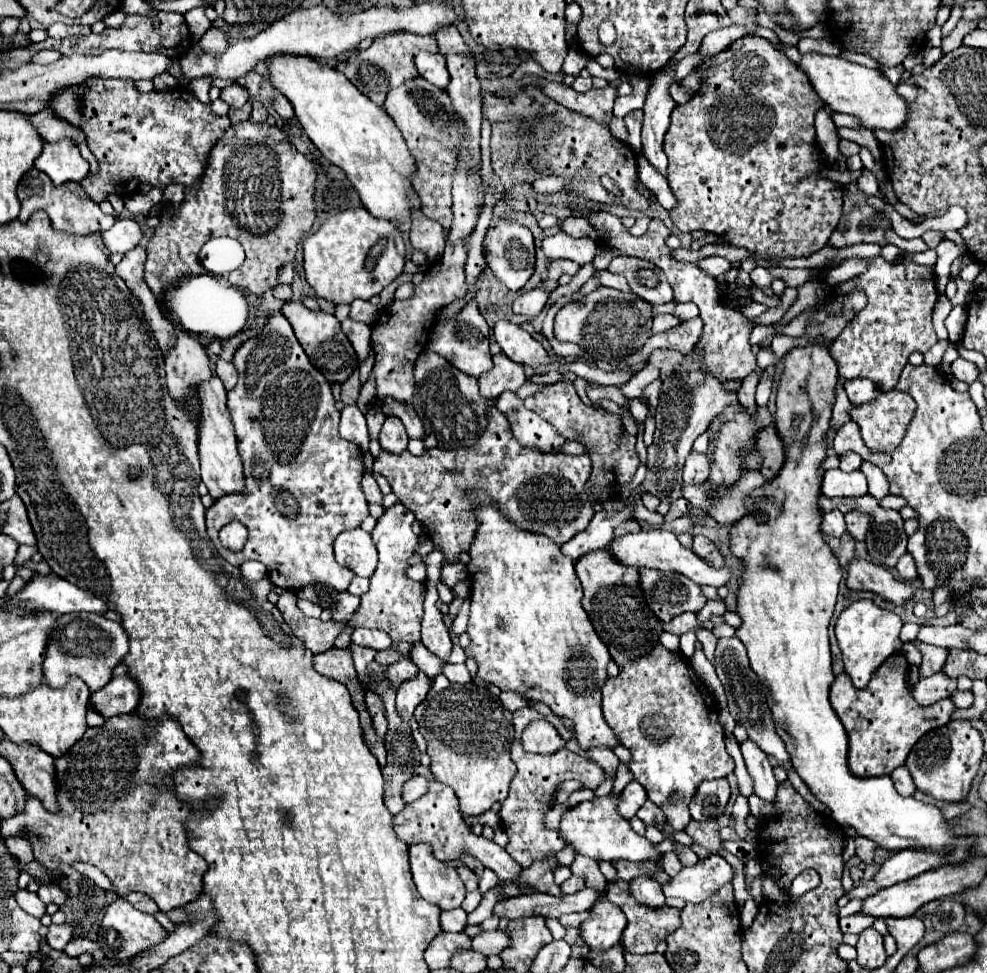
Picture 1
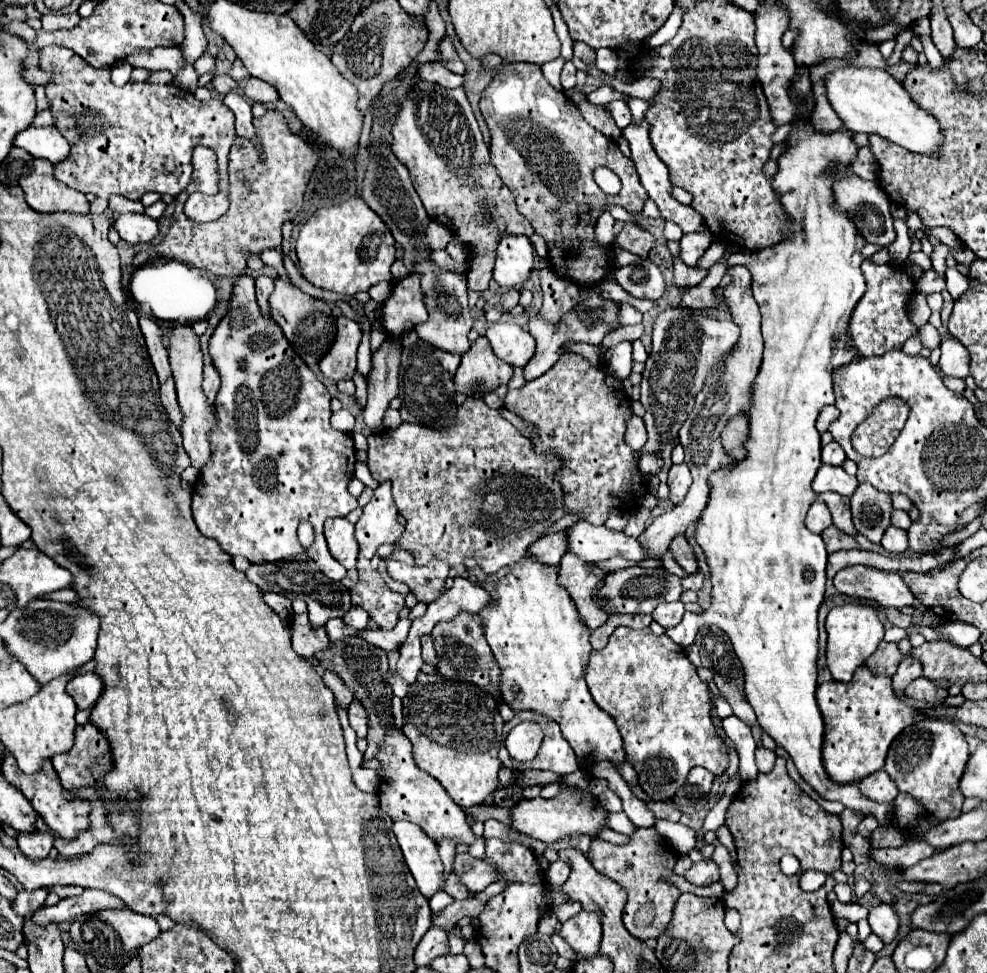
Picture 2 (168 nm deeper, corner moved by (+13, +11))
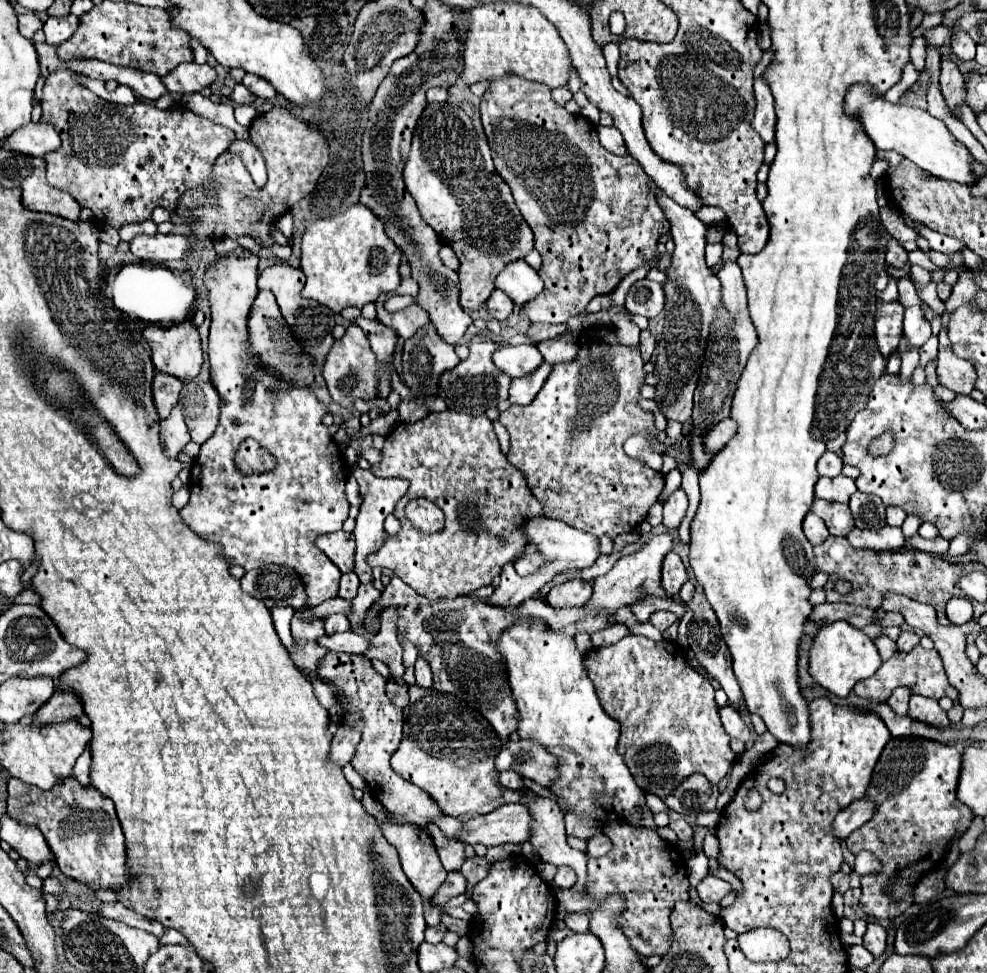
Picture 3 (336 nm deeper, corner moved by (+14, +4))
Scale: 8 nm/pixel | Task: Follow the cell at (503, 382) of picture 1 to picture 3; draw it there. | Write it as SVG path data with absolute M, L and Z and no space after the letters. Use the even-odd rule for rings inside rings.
M472 337L468 347L470 347L468 359L460 361L454 369L448 369L440 375L438 397L452 411L468 413L468 415L482 415L482 413L486 413L486 409L496 407L498 403L508 399L508 387L510 387L512 379L492 363L492 353L500 347L498 343L480 339L480 337Z

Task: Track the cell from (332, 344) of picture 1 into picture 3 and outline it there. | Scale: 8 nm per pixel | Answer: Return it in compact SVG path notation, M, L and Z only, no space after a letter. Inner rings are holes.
M278 261L274 263L272 267L266 267L260 277L258 277L258 289L270 289L274 295L276 295L276 301L278 301L278 307L286 319L286 323L290 325L292 333L296 335L296 339L302 343L302 347L306 349L306 353L310 353L314 359L324 359L334 343L332 339L332 329L334 329L334 313L312 301L312 299L304 299L300 295L302 287L304 287L304 273L302 269L296 269L292 265L288 265L286 261Z

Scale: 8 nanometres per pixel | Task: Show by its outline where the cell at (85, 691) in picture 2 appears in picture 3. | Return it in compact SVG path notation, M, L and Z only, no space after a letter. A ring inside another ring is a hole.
M54 693L50 701L36 711L32 725L42 727L48 723L62 723L68 721L68 717L78 719L82 713L82 703L74 693Z

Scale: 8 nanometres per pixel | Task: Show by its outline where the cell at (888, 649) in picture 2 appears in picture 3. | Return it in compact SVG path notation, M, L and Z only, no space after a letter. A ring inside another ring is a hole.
M916 645L908 653L896 651L886 663L880 665L880 669L872 677L856 683L854 693L862 699L886 701L896 687L910 687L914 695L924 695L924 697L930 697L930 699L940 699L940 697L950 697L952 701L958 699L958 691L952 689L952 685L948 683L948 677L946 677L946 671L942 667L942 659L940 659L938 651L936 649L926 651L920 645Z

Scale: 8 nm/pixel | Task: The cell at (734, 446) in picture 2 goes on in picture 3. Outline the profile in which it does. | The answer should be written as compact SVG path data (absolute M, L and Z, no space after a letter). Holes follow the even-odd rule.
M728 417L728 419L724 419L720 423L714 423L712 427L708 427L708 431L704 433L702 445L704 445L706 453L716 455L734 435L736 435L736 423Z

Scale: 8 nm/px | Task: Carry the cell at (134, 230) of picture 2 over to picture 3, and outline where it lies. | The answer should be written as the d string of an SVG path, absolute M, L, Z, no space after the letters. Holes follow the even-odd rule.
M138 235L134 237L134 241L130 243L130 251L148 263L164 263L164 261L172 261L172 259L186 259L190 253L192 245L188 235Z

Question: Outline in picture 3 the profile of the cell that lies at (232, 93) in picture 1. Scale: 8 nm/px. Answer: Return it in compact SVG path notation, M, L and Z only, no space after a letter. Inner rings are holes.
M238 83L234 87L234 93L232 93L230 101L234 101L234 103L254 103L256 95L252 91L248 91L248 87L244 87L242 83Z

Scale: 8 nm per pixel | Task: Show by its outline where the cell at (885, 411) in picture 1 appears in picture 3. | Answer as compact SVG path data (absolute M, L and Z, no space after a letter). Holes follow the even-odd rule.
M882 435L880 439L872 441L872 453L884 455L884 451L892 451L892 435Z

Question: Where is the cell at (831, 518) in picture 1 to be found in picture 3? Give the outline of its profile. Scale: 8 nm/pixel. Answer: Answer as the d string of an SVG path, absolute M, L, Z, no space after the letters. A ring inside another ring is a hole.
M808 513L808 515L806 515L806 519L804 519L804 533L806 533L806 537L808 537L808 541L810 541L812 545L824 543L826 537L830 535L826 523L824 523L818 515L814 515L814 513Z

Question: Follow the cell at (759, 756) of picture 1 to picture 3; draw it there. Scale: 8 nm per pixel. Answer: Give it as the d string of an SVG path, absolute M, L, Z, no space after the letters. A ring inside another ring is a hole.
M724 705L724 707L718 707L718 715L720 715L720 721L726 729L726 733L734 739L742 739L742 741L748 741L750 737L750 729L746 727L746 723L742 721L738 709L734 709L732 705Z

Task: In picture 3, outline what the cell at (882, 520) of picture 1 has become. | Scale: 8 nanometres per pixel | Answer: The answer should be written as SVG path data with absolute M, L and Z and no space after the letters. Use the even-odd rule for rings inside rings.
M856 491L850 497L850 511L854 515L858 529L870 529L878 531L886 525L886 507L882 499L876 499L876 495L868 495L862 491Z

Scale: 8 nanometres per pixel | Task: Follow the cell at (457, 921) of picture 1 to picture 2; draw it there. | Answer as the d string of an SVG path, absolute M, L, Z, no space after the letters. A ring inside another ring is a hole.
M437 892L431 900L429 900L429 904L431 904L431 910L433 910L433 914L439 914L439 912L443 912L449 904L453 902L453 898L447 894L447 892Z

